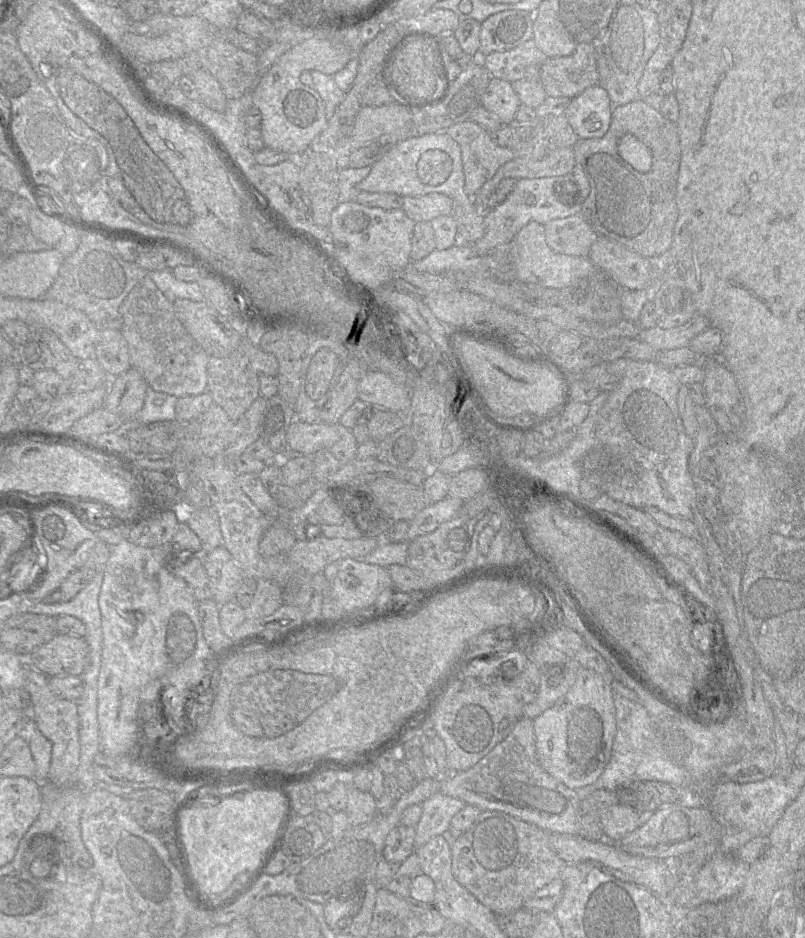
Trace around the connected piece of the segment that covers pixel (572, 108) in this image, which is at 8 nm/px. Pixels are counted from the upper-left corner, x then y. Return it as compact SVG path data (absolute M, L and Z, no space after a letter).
M597 84L572 98L564 116L580 139L599 138L609 128L613 107L606 90Z

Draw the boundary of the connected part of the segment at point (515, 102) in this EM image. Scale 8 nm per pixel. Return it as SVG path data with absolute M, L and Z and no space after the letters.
M491 77L482 96L481 105L494 114L503 125L514 124L521 105L512 83Z

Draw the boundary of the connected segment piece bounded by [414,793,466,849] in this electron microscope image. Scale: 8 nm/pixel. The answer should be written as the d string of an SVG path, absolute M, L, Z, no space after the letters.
M436 793L422 804L422 816L416 828L414 849L425 845L433 837L449 830L454 815L465 806L462 800Z

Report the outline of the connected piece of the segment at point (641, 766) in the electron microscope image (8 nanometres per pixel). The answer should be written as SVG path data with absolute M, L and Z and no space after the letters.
M614 692L613 700L616 709L616 735L610 761L594 784L576 790L579 799L582 800L600 789L617 791L634 781L660 781L679 788L694 789L691 774L672 761L662 741L658 739L645 707L640 702L631 701Z

